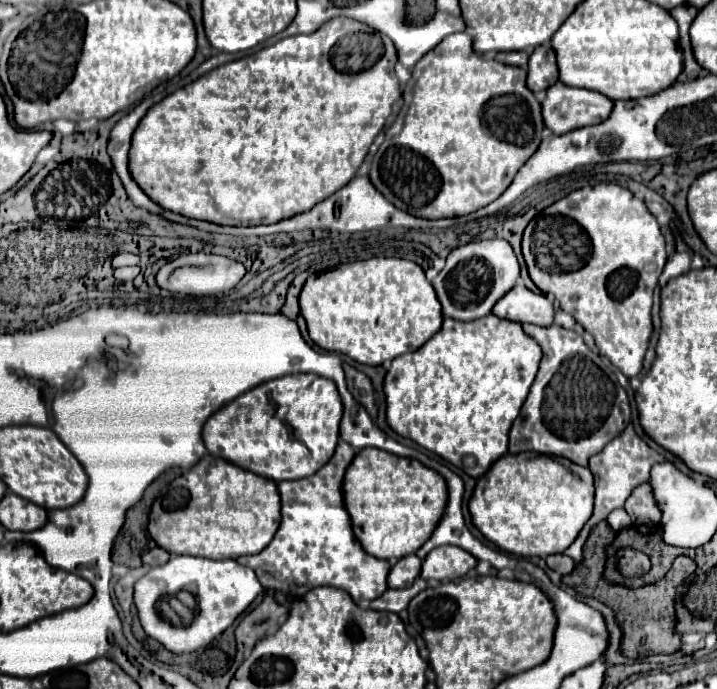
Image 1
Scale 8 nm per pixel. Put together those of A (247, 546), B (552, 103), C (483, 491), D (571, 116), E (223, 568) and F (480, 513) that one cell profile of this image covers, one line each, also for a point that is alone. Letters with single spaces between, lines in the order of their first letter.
A
B D
C F
E

